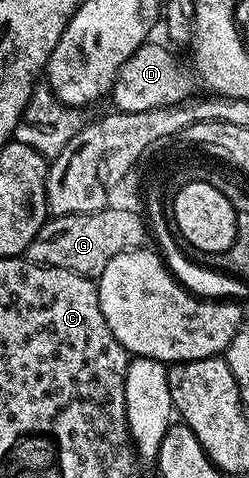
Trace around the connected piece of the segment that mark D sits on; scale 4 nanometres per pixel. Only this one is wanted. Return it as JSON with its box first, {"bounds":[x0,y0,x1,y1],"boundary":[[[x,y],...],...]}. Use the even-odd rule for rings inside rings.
{"bounds":[114,45,192,113],"boundary":[[[144,45],[119,68],[115,80],[114,108],[121,113],[136,113],[184,104],[192,96],[191,73],[163,45]],[[191,93],[191,94],[190,94]]]}

